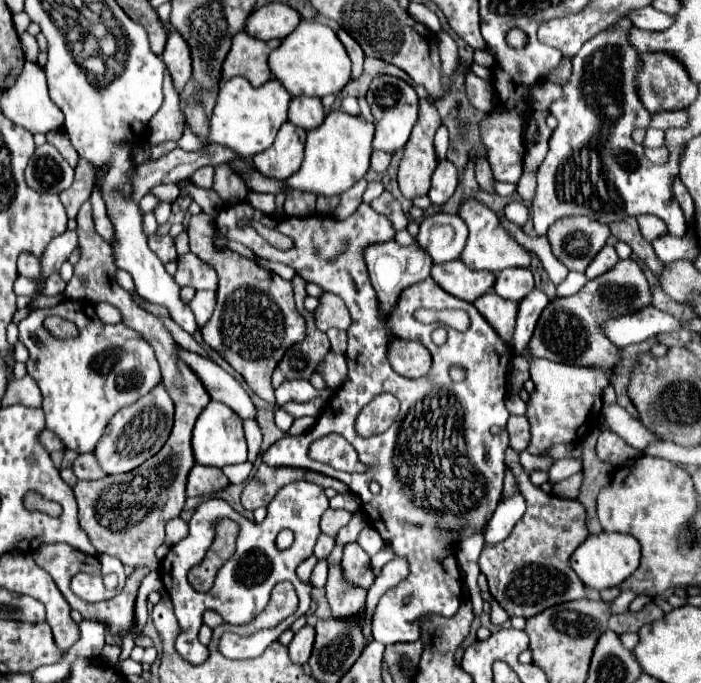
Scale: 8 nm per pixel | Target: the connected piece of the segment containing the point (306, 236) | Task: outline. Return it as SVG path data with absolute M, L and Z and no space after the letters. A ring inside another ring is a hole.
M238 202L238 204L226 204L220 208L218 218L216 218L216 228L218 226L226 226L228 234L220 236L216 232L216 242L218 248L224 248L226 242L236 240L242 242L244 246L248 246L250 250L254 250L260 258L266 260L274 260L274 262L284 262L290 268L296 270L296 274L300 274L306 282L316 282L318 286L322 286L326 292L334 292L338 294L346 308L352 314L352 326L348 328L348 350L346 350L346 362L348 362L348 378L346 382L336 390L336 394L332 396L328 408L322 412L322 418L318 416L316 424L302 436L286 436L278 442L274 442L270 446L270 450L264 452L264 462L268 466L296 466L296 468L306 468L306 470L314 470L320 474L326 474L330 478L336 478L340 482L344 482L360 500L362 500L362 508L366 510L372 526L380 532L382 540L386 544L390 544L398 556L404 556L410 564L410 576L406 580L402 580L394 590L388 590L378 606L376 606L376 616L372 622L372 634L374 640L382 642L382 644L398 644L398 642L416 642L420 638L420 624L418 620L422 616L454 616L456 610L460 608L460 596L462 596L462 580L460 580L460 570L458 570L458 562L452 556L452 546L446 542L438 542L434 528L446 528L446 530L460 530L462 538L468 538L470 534L474 534L476 530L480 530L490 516L494 514L498 500L502 496L502 482L504 482L504 454L508 450L508 430L506 430L506 422L508 422L508 410L504 406L504 394L506 394L506 364L510 356L504 354L512 354L510 346L496 334L496 330L492 330L492 326L486 322L486 318L474 308L474 304L464 302L452 294L448 294L446 290L442 290L432 278L426 278L424 282L418 282L414 286L408 286L398 302L398 308L394 310L394 314L382 322L378 318L378 300L376 300L376 292L370 284L368 278L368 270L366 270L366 262L364 262L364 250L370 244L378 244L378 242L386 242L394 239L396 230L392 226L392 222L374 212L368 204L360 204L358 210L344 218L344 220L336 220L330 214L312 214L308 218L296 218L296 216L286 216L286 218L272 218L266 214L260 214L258 210L254 210L248 202ZM244 218L252 218L256 222L262 222L268 228L278 230L280 234L286 234L292 238L294 246L288 250L278 250L274 246L270 246L250 224L240 228L240 222ZM416 308L434 308L434 310L464 310L470 316L470 328L466 332L458 332L442 322L432 322L432 324L420 324L414 320L414 310ZM434 328L446 328L448 332L448 340L442 346L436 346L430 336L426 336L426 332L432 334ZM394 334L398 338L406 338L406 340L420 340L430 352L432 352L432 368L428 372L428 376L418 378L418 380L408 380L398 376L390 364L386 364L386 336ZM450 366L460 366L466 370L466 378L462 382L452 382L448 376L448 368ZM376 394L394 394L400 400L400 412L398 418L394 420L394 424L380 436L372 436L372 438L364 438L358 440L358 432L354 428L354 420L360 414L360 410L364 408L364 402L370 402L376 398ZM312 432L338 432L340 436L344 436L348 442L354 444L360 462L368 464L372 470L366 474L348 474L342 470L332 470L332 466L316 462L310 458L308 454L308 446L312 442ZM370 482L378 482L380 484L380 492L372 494L368 490ZM438 554L442 554L442 562L436 558ZM410 596L410 602L404 602L404 598Z

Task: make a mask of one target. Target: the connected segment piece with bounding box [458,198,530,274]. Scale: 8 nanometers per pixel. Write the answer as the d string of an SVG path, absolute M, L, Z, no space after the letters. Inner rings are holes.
M468 198L466 202L460 204L458 208L460 218L468 224L470 228L470 236L466 242L466 248L460 256L460 260L472 268L472 270L490 270L494 274L498 274L504 268L512 268L512 266L520 266L520 268L528 268L530 266L530 252L526 248L522 248L520 244L516 244L508 232L500 226L496 212L492 212L486 204L476 202L474 198Z

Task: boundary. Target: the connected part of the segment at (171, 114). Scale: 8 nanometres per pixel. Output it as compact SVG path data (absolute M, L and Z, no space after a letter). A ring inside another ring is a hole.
M166 72L166 76L164 76L164 104L158 110L158 114L150 120L150 126L148 126L148 142L150 144L160 144L164 140L174 140L174 142L180 140L186 126L184 126L184 118L180 114L178 102L180 102L178 92L174 90L172 78Z

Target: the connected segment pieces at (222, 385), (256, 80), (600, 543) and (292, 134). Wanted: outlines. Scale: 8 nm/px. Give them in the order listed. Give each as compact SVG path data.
M180 350L180 358L198 374L202 384L206 386L212 400L224 402L230 406L242 420L256 420L256 406L252 404L248 392L234 380L228 372L224 372L216 362L206 360L190 350Z
M240 32L232 40L232 48L224 60L222 78L230 80L232 76L244 76L252 86L262 86L272 78L268 68L268 54L280 46L280 40L262 42L246 32Z
M600 532L596 536L588 536L572 554L570 562L586 586L592 586L596 590L620 586L640 564L640 542L628 534Z
M284 122L282 128L278 130L274 144L268 150L256 154L252 162L254 168L264 176L286 180L300 168L302 156L304 156L304 142L300 140L296 126L292 122Z

